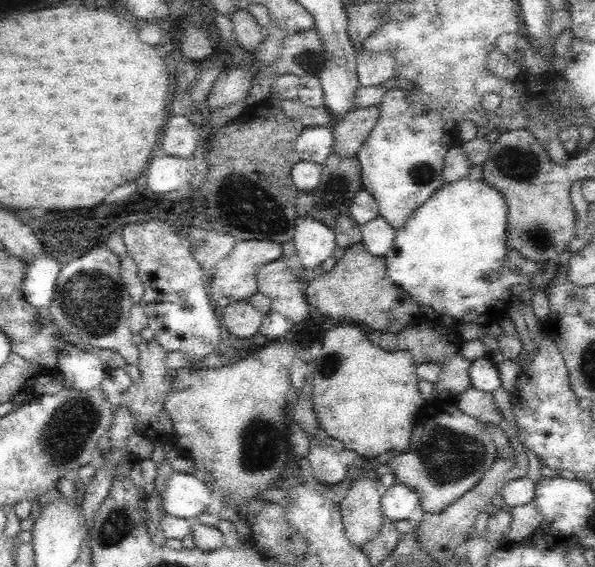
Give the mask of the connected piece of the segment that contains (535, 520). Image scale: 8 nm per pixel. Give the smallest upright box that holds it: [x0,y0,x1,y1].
[504,498,542,542]

